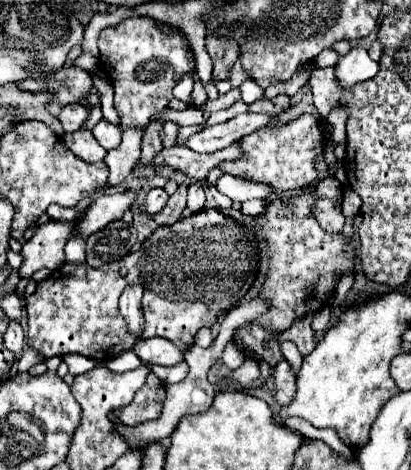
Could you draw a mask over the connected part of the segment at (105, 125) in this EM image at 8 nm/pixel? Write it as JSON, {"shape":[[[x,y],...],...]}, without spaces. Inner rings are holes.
{"shape":[[[101,119],[101,121],[95,125],[93,135],[95,135],[95,139],[99,141],[99,145],[101,145],[103,149],[107,149],[107,151],[113,149],[113,147],[117,147],[117,145],[121,143],[121,129],[119,129],[117,125],[105,121],[105,119]]]}

